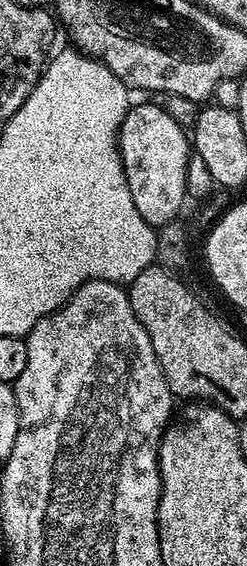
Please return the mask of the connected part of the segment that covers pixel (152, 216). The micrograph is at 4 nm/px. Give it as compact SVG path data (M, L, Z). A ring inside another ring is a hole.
M154 102L134 103L121 123L119 151L135 210L154 226L178 219L177 211L187 204L185 174L191 140L186 129Z

